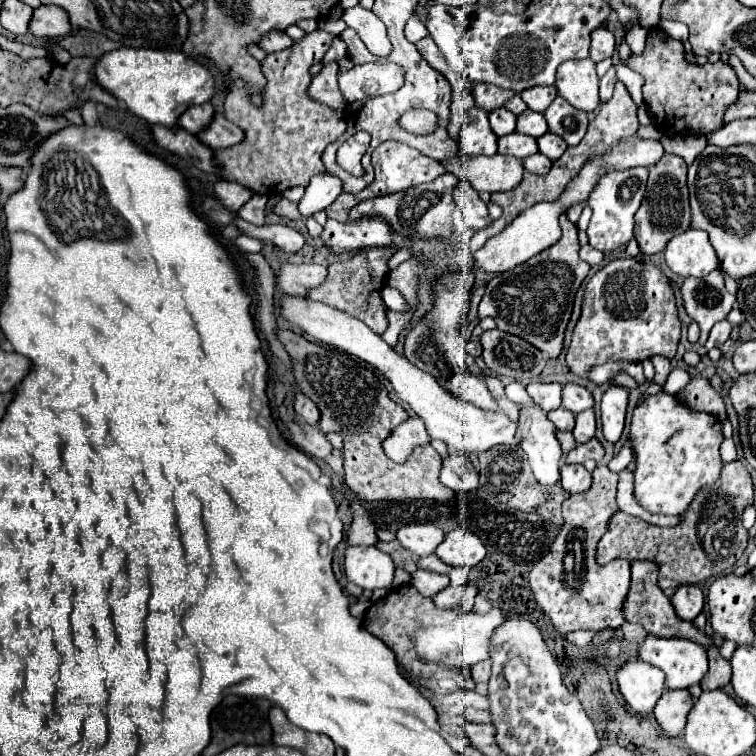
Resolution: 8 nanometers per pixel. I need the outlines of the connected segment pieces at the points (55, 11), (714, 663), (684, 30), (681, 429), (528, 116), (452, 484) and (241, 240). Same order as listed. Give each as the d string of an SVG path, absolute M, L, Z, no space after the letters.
M41 5L33 11L29 31L35 37L65 37L71 31L71 23L63 9Z
M711 645L707 649L707 657L709 657L709 671L703 677L703 681L701 681L701 689L703 691L711 691L711 689L717 689L717 687L721 689L723 685L729 683L729 669L731 669L731 665L729 665L727 659L723 659L719 655L715 645Z
M661 20L659 22L659 28L681 43L684 43L688 40L689 31L687 25L684 23L670 20Z
M661 391L635 409L631 439L637 453L635 497L651 513L681 515L697 489L711 485L721 473L721 423L713 415L689 411L675 395Z
M525 109L517 117L517 131L523 133L523 135L529 135L529 137L535 137L535 139L545 135L549 131L545 115L537 113L537 111L531 111L531 109Z
M449 453L441 463L441 483L455 493L473 491L479 487L479 473L465 453Z
M245 235L239 236L235 243L239 248L248 253L259 253L263 249L263 241L255 238L250 238Z

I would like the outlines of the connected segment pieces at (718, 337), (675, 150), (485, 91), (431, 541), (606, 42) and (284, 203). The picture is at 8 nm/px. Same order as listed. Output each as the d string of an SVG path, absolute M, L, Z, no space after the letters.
M719 321L719 323L715 323L713 329L711 329L711 333L709 333L709 339L707 339L705 347L707 347L707 349L713 349L713 347L723 345L723 343L729 339L733 327L735 327L735 325L731 325L729 321Z
M677 135L677 137L661 137L663 149L665 153L671 155L679 155L683 157L687 163L693 163L695 157L701 153L701 149L707 145L707 139L703 135Z
M477 83L473 87L473 99L475 99L475 105L485 109L485 111L493 111L493 109L499 109L507 99L511 99L515 95L515 91L511 89L501 89L497 85L491 85L491 83Z
M411 523L411 525L403 525L397 531L397 541L417 557L427 557L435 553L443 537L445 533L431 523Z
M599 27L591 33L591 51L589 51L589 57L599 63L607 57L611 57L615 51L615 37L609 29L605 27Z
M281 199L272 211L281 217L284 216L293 220L301 218L297 203L291 203L291 201L287 201L287 199Z

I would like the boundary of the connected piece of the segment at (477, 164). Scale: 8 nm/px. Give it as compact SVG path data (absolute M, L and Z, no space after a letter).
M475 155L467 161L467 177L477 191L511 191L521 183L523 173L523 163L509 155Z

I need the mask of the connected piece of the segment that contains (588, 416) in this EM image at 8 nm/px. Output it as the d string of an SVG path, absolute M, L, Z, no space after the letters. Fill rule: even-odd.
M585 409L583 413L575 417L573 437L577 443L587 443L589 439L595 437L595 411L593 409Z

